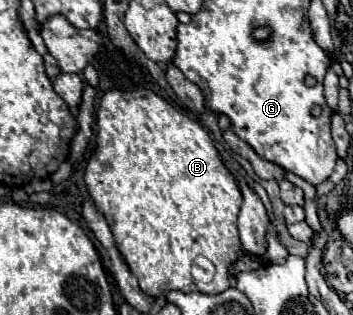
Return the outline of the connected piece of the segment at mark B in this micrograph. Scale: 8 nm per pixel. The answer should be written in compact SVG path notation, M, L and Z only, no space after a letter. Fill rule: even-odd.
M141 89L141 91L107 91L99 103L99 111L97 111L97 137L95 137L95 153L89 159L87 167L85 167L85 183L89 189L89 195L93 197L93 203L97 207L97 211L107 219L109 229L113 233L113 241L123 257L123 261L127 263L129 271L139 279L139 287L143 289L143 293L151 295L151 297L159 297L165 295L173 289L183 291L183 293L191 293L191 291L203 291L207 295L217 295L223 293L229 287L229 275L231 275L231 265L239 259L239 255L243 253L241 241L239 241L239 231L237 231L237 215L239 215L239 207L241 207L241 191L237 187L235 177L229 173L229 169L223 165L219 151L215 149L209 133L205 131L205 127L201 123L197 123L195 119L191 119L185 113L179 113L177 109L173 109L165 99L161 99L159 95L155 95L149 89Z

